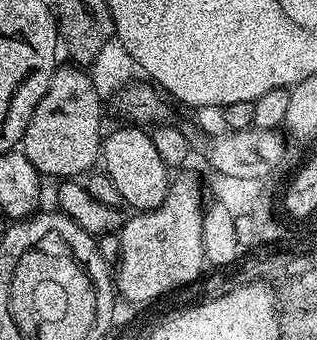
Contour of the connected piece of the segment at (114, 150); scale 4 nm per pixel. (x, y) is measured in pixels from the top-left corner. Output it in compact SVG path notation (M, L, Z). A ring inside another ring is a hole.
M123 124L120 130L115 130L106 135L101 143L101 166L108 176L117 184L117 192L121 192L123 202L131 205L130 208L135 212L145 210L155 210L165 200L167 188L169 185L169 168L165 160L157 153L157 147L154 146L150 133L139 124Z

